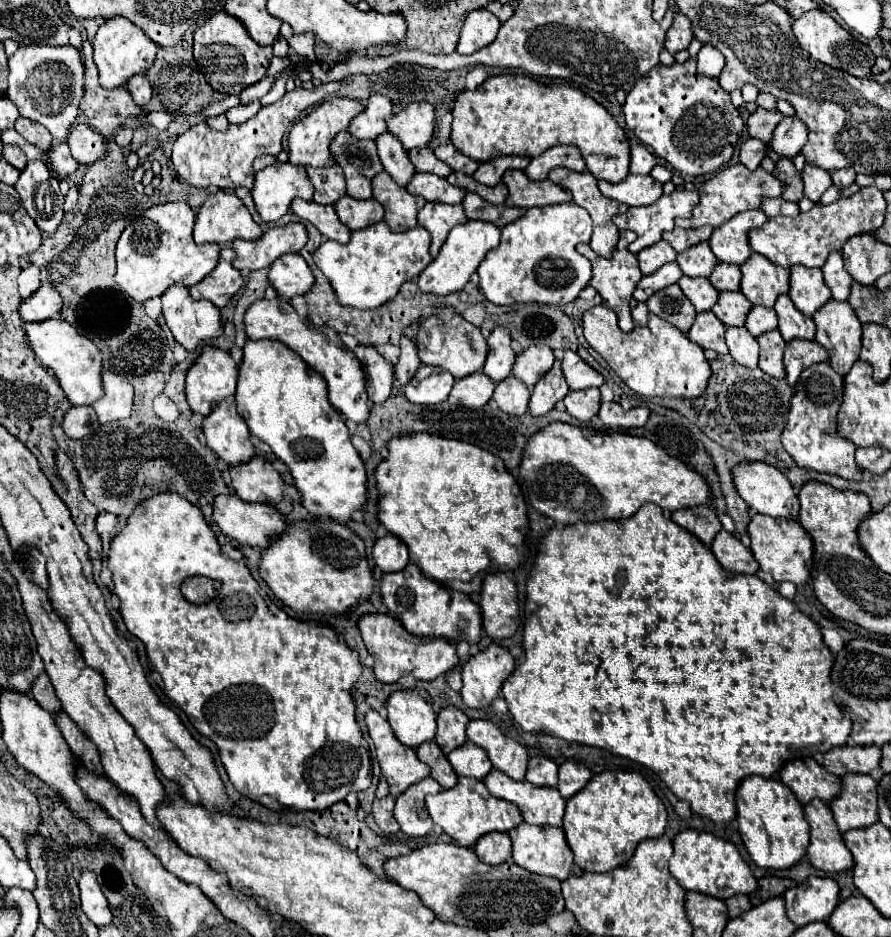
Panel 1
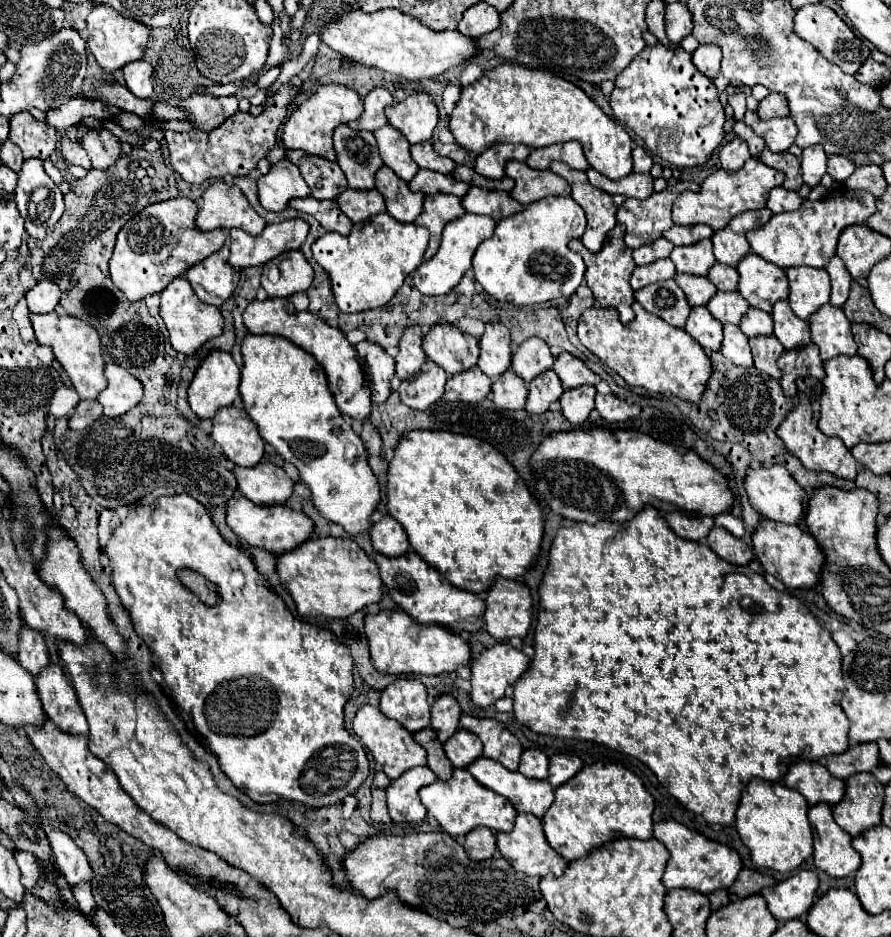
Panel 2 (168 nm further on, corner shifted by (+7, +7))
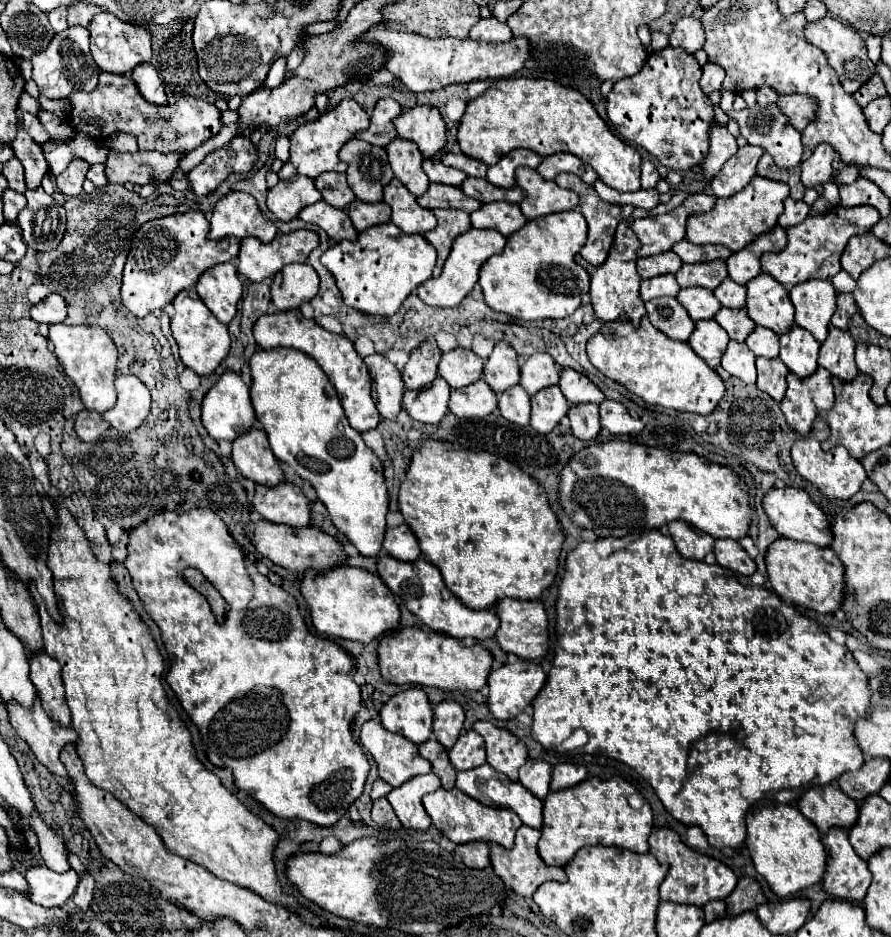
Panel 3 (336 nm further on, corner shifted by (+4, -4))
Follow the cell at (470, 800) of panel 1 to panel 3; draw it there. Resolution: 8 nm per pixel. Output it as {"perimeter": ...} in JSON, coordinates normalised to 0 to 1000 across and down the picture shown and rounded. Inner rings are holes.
{"perimeter":[[[494,840],[492,844],[480,846],[474,853],[474,859],[476,859],[478,868],[483,870],[487,883],[514,902],[527,900],[527,898],[545,898],[545,900],[559,900],[559,902],[572,906],[577,902],[577,891],[579,891],[581,883],[586,880],[584,872],[577,866],[563,863],[563,861],[545,861],[512,840],[505,844]]]}

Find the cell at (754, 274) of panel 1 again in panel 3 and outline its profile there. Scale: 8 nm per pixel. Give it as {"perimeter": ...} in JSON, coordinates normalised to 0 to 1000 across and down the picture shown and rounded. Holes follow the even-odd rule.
{"perimeter":[[[853,291],[840,304],[837,332],[842,340],[860,351],[866,351],[871,358],[882,355],[891,345],[891,326],[884,311],[866,293]]]}

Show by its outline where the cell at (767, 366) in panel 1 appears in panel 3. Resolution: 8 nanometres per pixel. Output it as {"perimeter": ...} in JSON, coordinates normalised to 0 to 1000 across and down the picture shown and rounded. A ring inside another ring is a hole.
{"perimeter":[[[851,381],[848,392],[851,392],[848,411],[862,422],[866,422],[866,426],[878,428],[880,417],[882,417],[884,392],[875,383],[860,383],[860,381]]]}

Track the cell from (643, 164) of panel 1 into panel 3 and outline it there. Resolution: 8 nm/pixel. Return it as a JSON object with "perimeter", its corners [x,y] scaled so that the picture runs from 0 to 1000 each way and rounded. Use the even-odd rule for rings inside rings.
{"perimeter":[[[723,172],[721,174],[721,200],[723,202],[732,202],[732,200],[736,200],[736,195],[738,195],[738,191],[741,191],[741,185],[738,185],[738,180],[730,174],[730,172]]]}

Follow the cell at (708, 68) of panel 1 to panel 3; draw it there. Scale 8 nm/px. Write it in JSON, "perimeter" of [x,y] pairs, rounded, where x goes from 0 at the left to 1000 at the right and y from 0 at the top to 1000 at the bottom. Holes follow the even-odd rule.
{"perimeter":[[[792,67],[790,72],[788,72],[788,84],[786,84],[786,93],[788,93],[788,97],[792,99],[792,101],[797,101],[797,99],[801,99],[801,97],[808,97],[808,93],[810,93],[810,86],[813,86],[813,74],[810,72],[806,72],[804,67]]]}

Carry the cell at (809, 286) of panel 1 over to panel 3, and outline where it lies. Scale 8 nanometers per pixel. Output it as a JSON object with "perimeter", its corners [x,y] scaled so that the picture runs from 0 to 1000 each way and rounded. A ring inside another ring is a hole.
{"perimeter":[[[905,300],[896,302],[887,311],[887,319],[893,328],[893,345],[909,353],[916,364],[925,364],[929,358],[929,345],[938,330],[938,308],[932,300]]]}

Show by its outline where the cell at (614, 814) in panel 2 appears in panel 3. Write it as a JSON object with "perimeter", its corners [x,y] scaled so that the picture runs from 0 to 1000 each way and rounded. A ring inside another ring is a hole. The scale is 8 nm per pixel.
{"perimeter":[[[660,829],[649,836],[649,840],[640,840],[640,844],[617,844],[611,853],[611,883],[604,898],[606,915],[615,923],[633,925],[642,919],[646,908],[658,902],[689,902],[712,910],[725,910],[730,906],[727,893],[732,887],[732,863],[725,853],[721,853],[718,863],[712,863],[707,859],[707,851],[712,848],[716,848],[716,844],[698,829],[687,829],[682,834]]]}

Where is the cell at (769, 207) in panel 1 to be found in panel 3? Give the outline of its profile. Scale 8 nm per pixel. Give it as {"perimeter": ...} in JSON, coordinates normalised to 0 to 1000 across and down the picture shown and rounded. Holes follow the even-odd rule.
{"perimeter":[[[889,210],[880,212],[880,227],[873,232],[873,240],[884,242],[884,240],[896,240],[905,234],[909,227],[909,221],[902,215],[891,215]]]}

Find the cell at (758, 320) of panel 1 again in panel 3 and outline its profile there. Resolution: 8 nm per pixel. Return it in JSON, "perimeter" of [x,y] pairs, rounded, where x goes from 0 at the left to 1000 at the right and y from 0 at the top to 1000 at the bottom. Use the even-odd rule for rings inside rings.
{"perimeter":[[[848,347],[848,351],[840,358],[837,362],[837,368],[842,370],[844,377],[848,379],[855,379],[855,381],[873,381],[873,358],[869,353],[860,353],[860,349],[853,349]]]}

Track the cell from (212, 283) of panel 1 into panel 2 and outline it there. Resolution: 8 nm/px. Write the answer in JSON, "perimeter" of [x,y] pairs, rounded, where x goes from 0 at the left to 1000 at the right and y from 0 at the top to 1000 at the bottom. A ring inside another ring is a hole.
{"perimeter":[[[250,263],[248,267],[210,288],[210,299],[214,301],[223,320],[248,327],[262,314],[268,303],[268,290],[257,284],[255,275],[257,265]]]}

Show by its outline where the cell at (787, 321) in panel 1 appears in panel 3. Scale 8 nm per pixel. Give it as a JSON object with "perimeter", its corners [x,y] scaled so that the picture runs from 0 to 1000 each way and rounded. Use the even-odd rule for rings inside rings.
{"perimeter":[[[889,347],[884,355],[878,355],[875,358],[875,383],[898,404],[902,404],[902,402],[907,402],[907,400],[911,400],[916,396],[916,392],[918,392],[918,387],[916,387],[918,372],[920,372],[920,366],[905,351],[900,351],[896,347]]]}

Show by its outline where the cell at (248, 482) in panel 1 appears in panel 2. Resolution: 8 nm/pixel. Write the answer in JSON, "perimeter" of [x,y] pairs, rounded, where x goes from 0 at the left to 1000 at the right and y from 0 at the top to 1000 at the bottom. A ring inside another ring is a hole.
{"perimeter":[[[293,493],[282,499],[266,497],[264,510],[273,529],[288,540],[320,538],[327,531],[331,519],[320,502],[304,493]]]}

